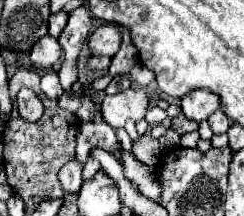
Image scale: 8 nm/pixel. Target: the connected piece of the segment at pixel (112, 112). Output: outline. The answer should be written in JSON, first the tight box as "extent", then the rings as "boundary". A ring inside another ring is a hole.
{"extent":[101,89,149,129],"boundary":[[[127,89],[117,95],[107,95],[101,103],[103,121],[115,129],[125,127],[129,119],[137,123],[145,117],[149,101],[149,93],[143,89]]]}

